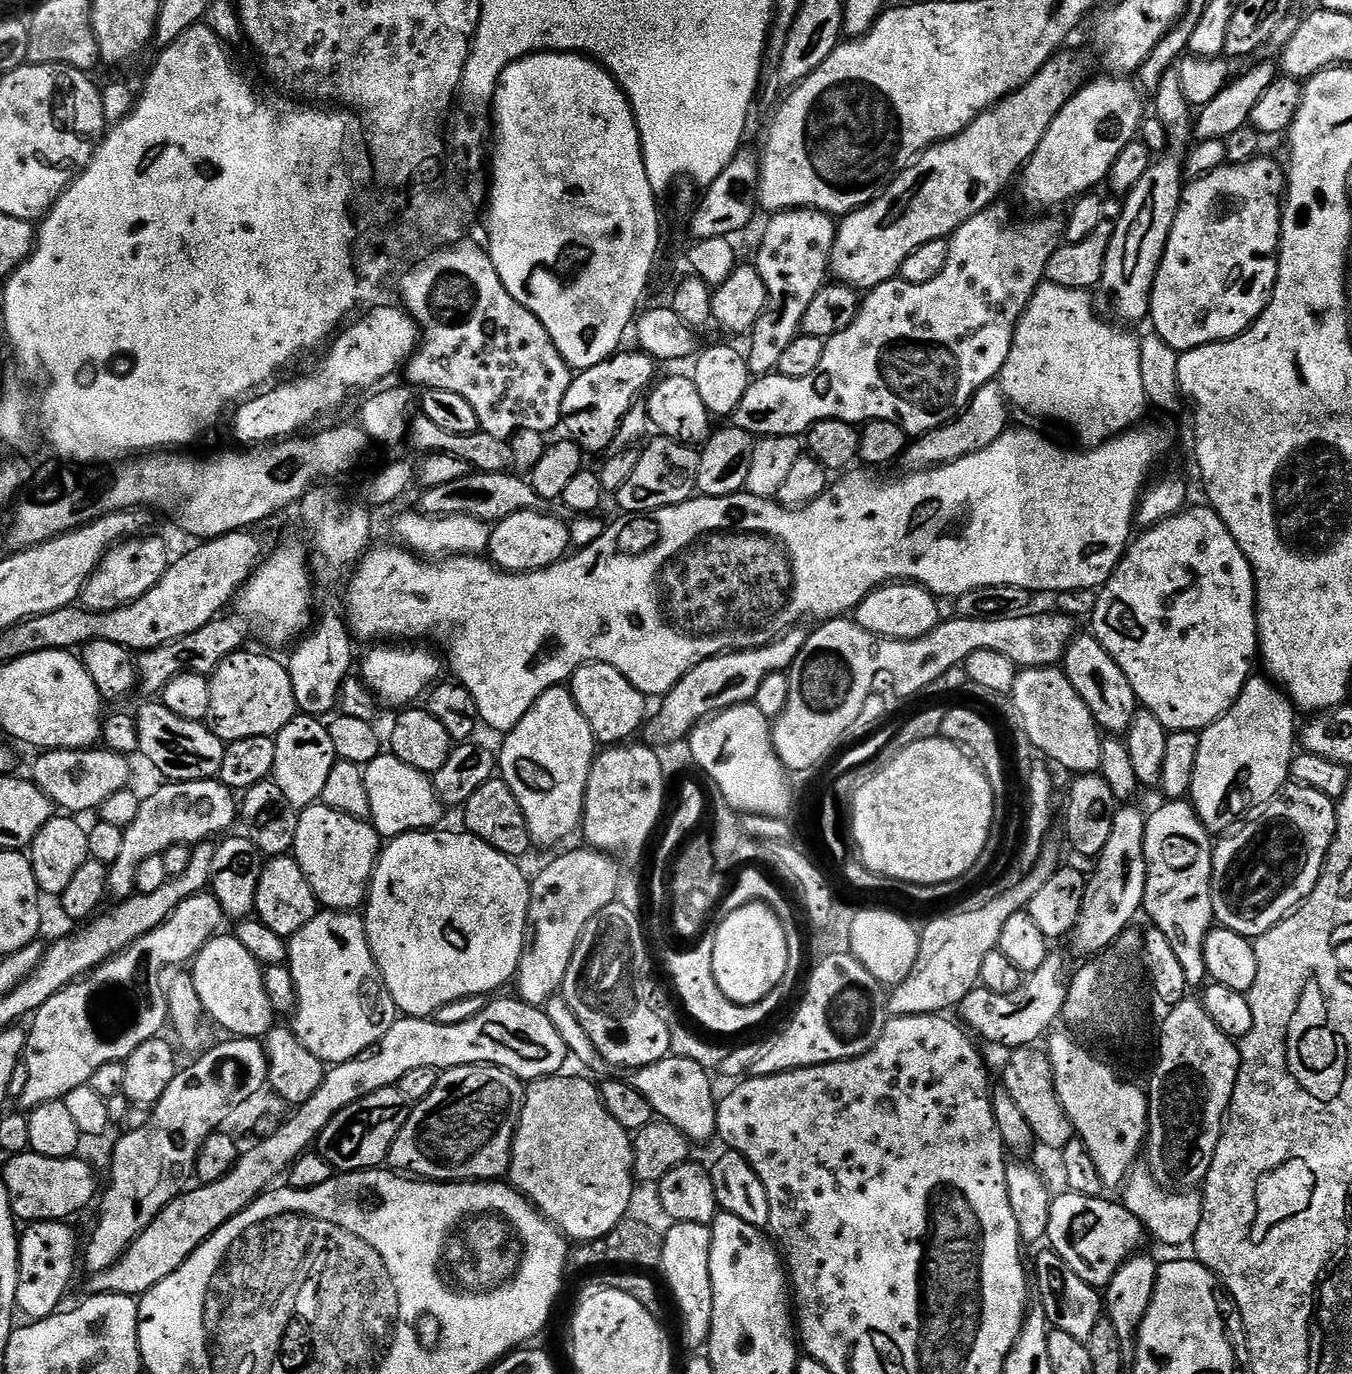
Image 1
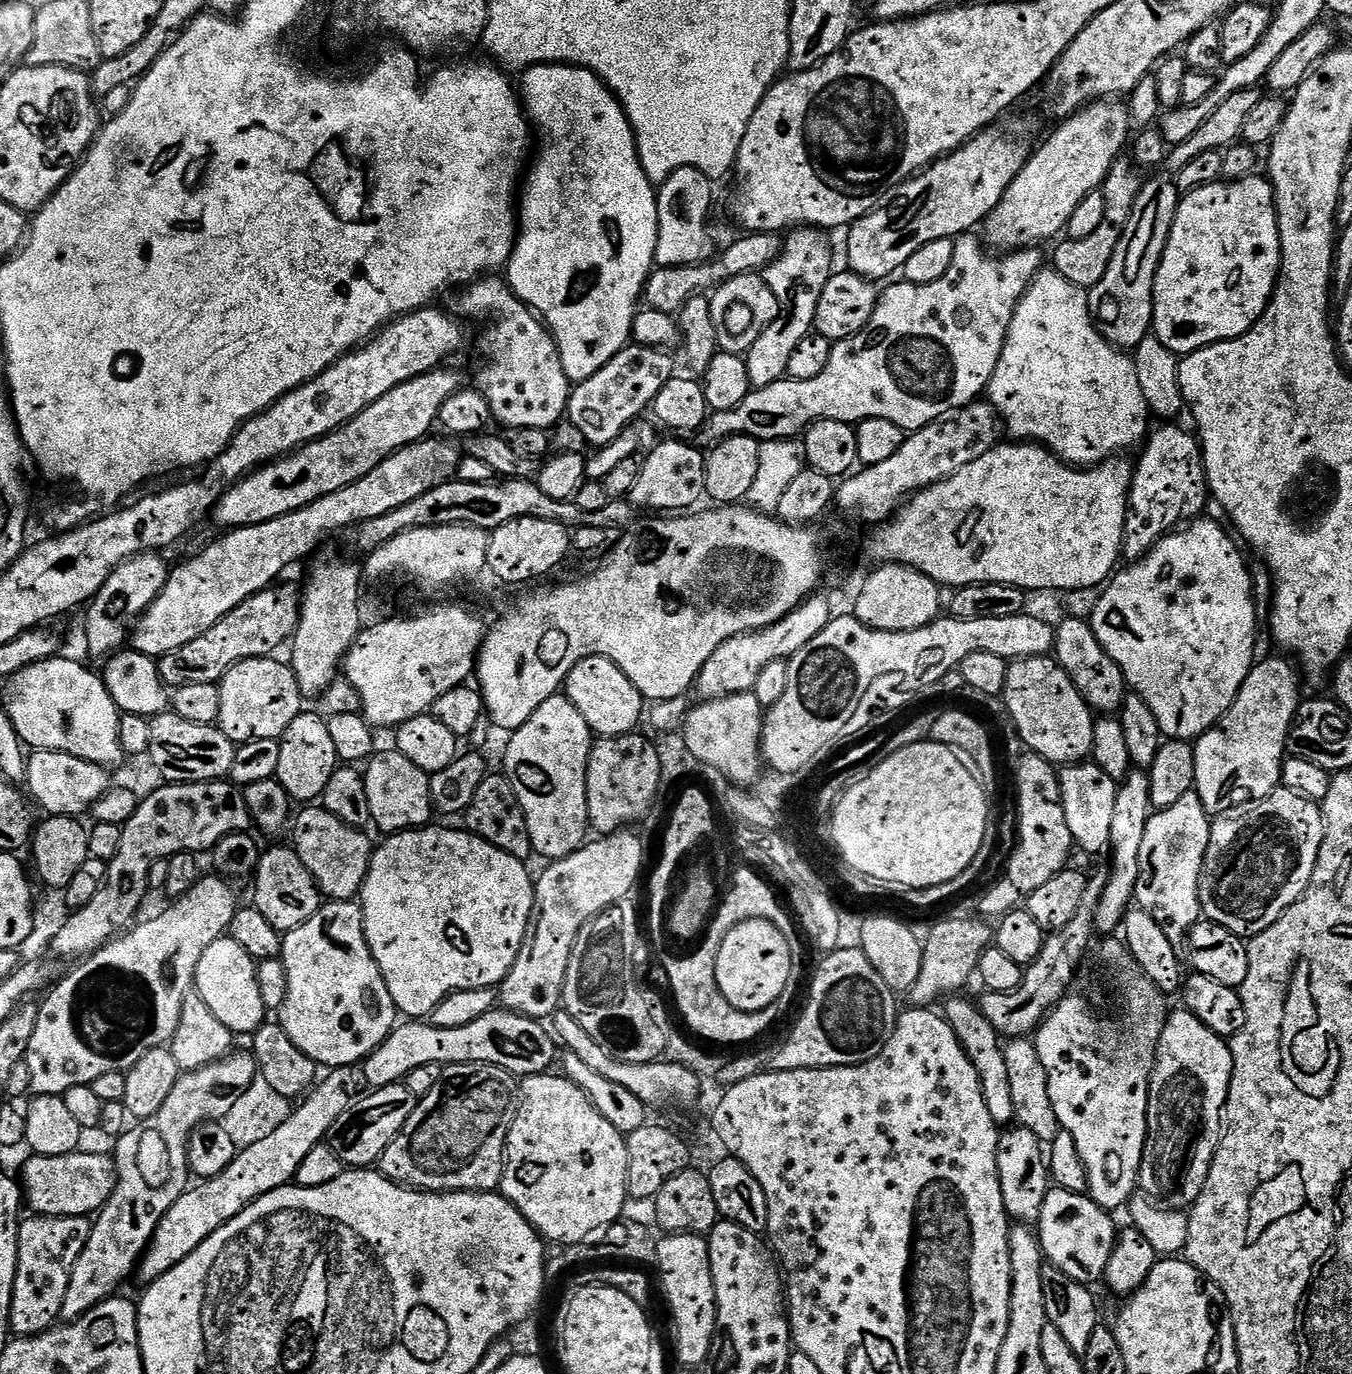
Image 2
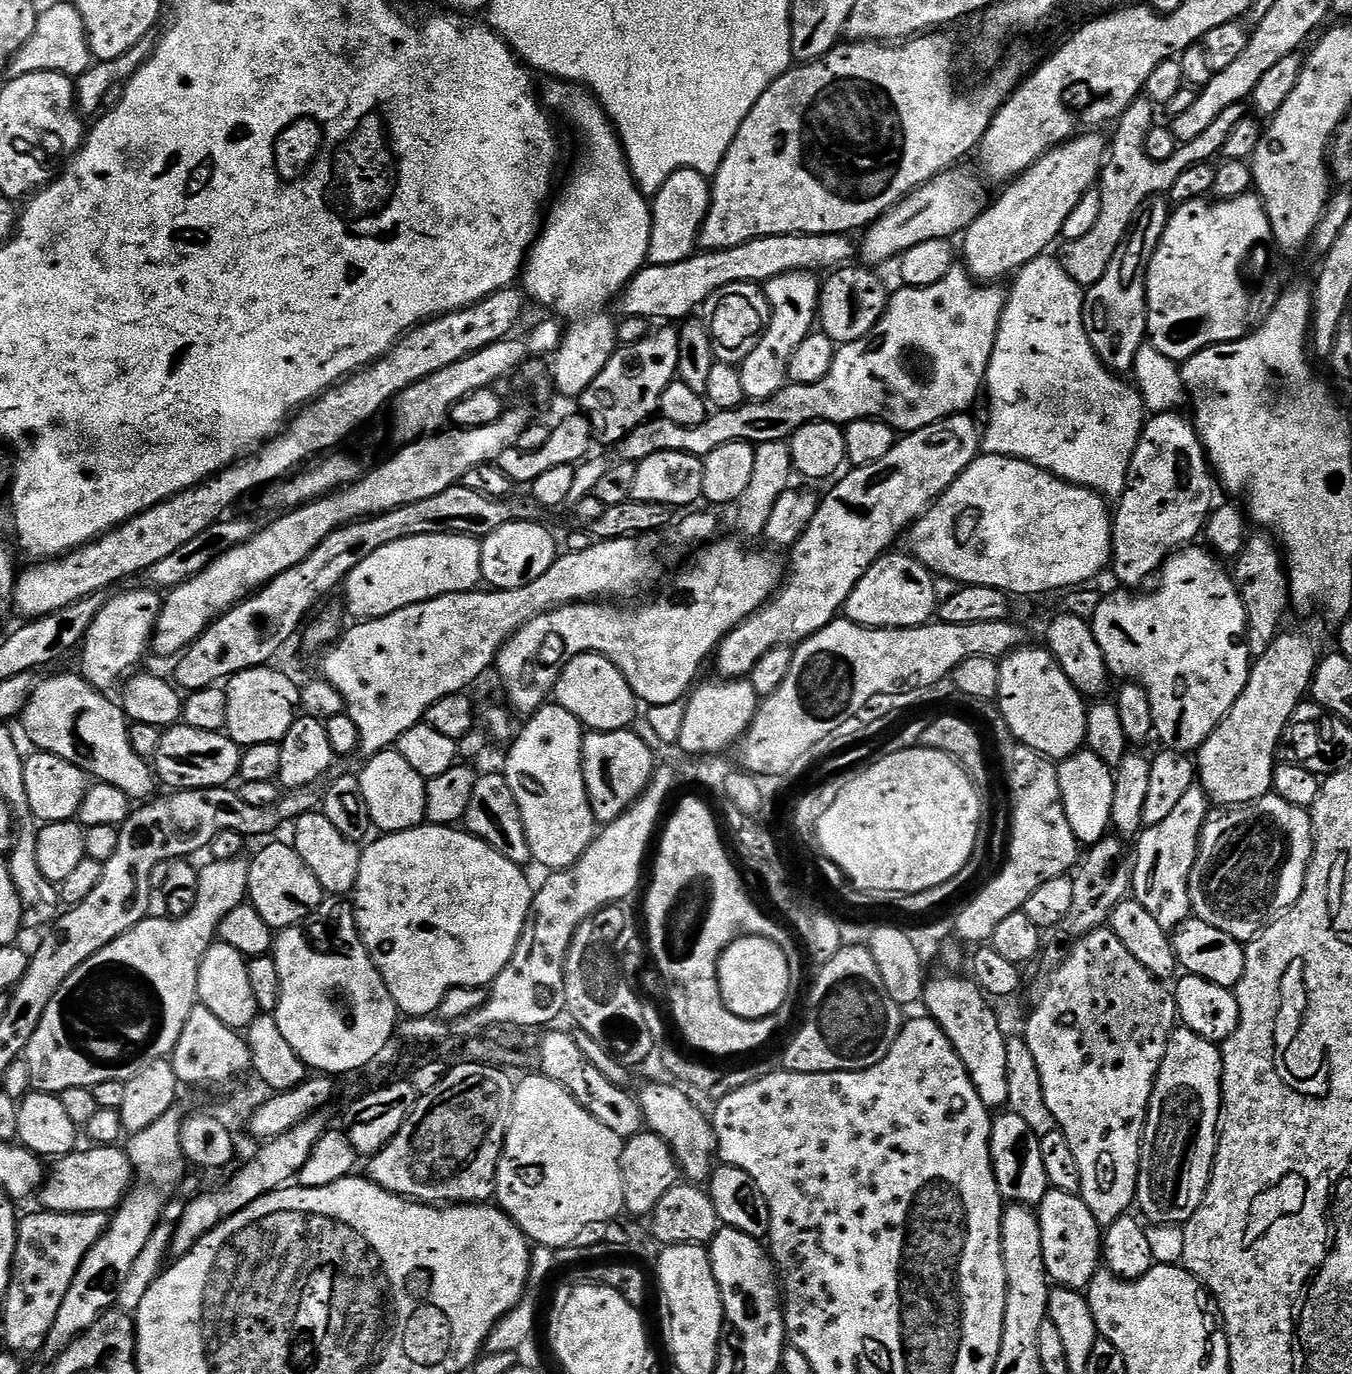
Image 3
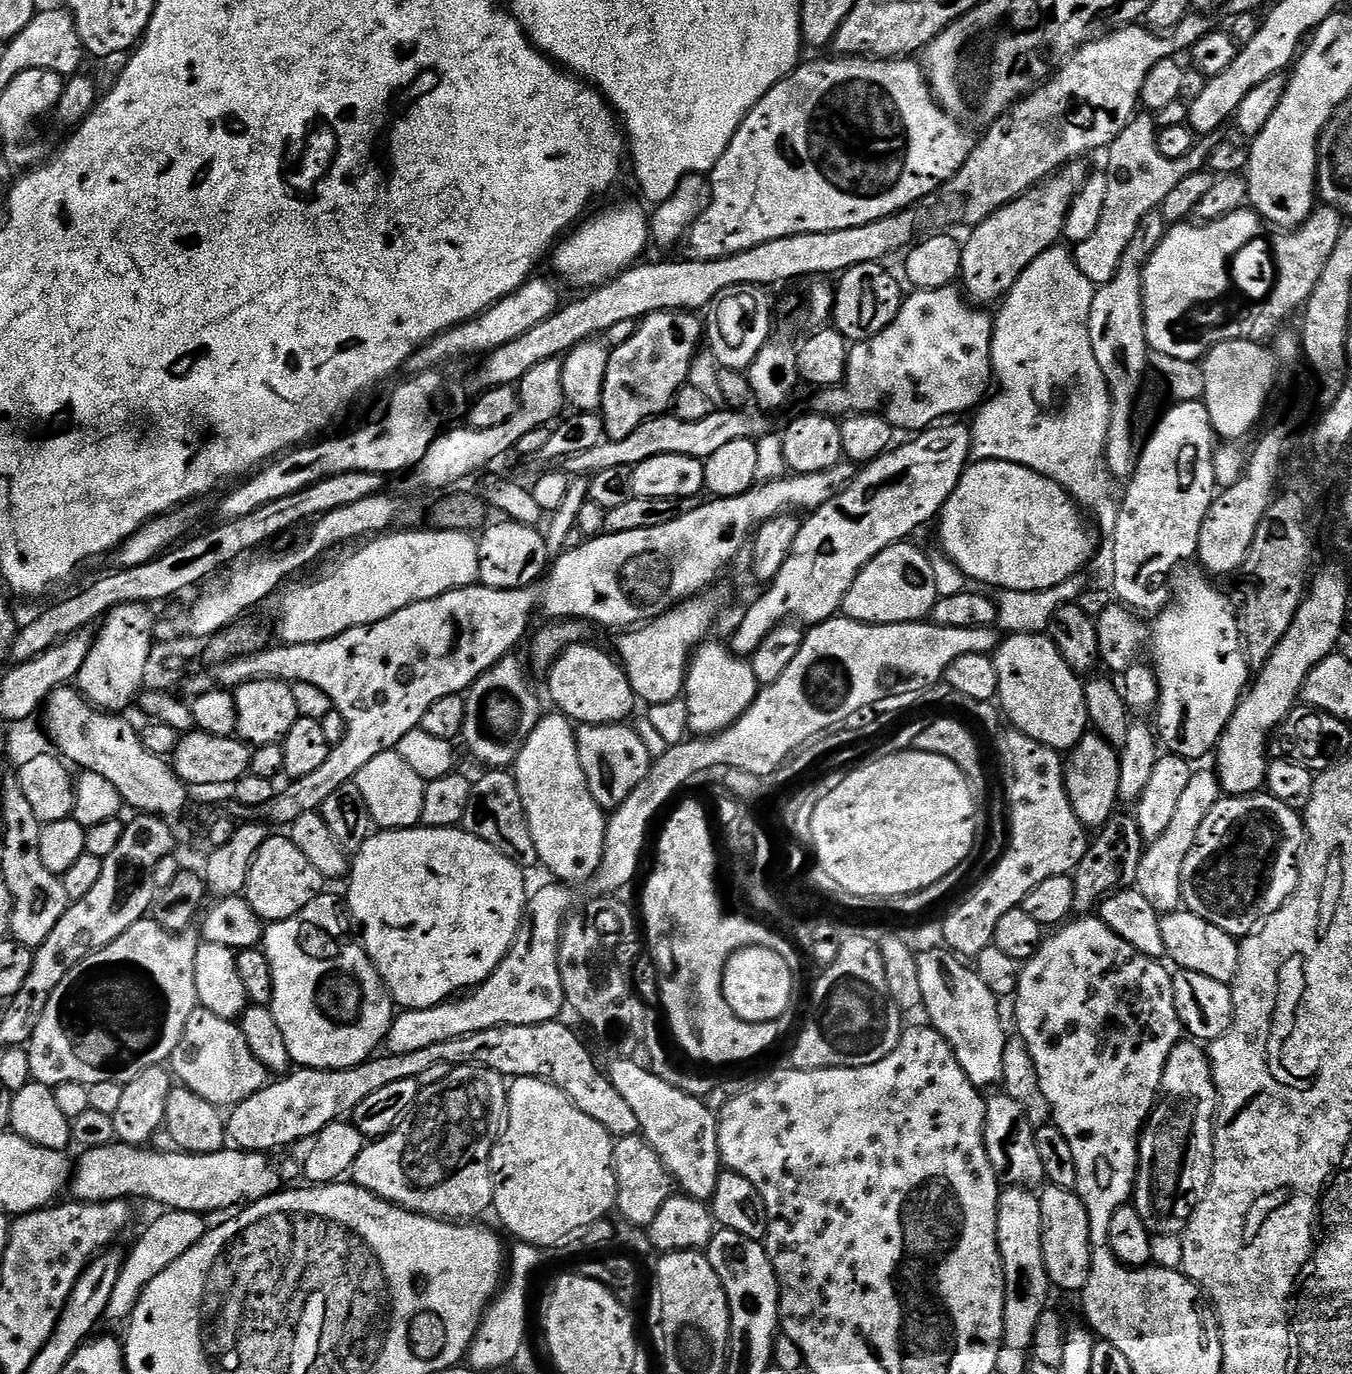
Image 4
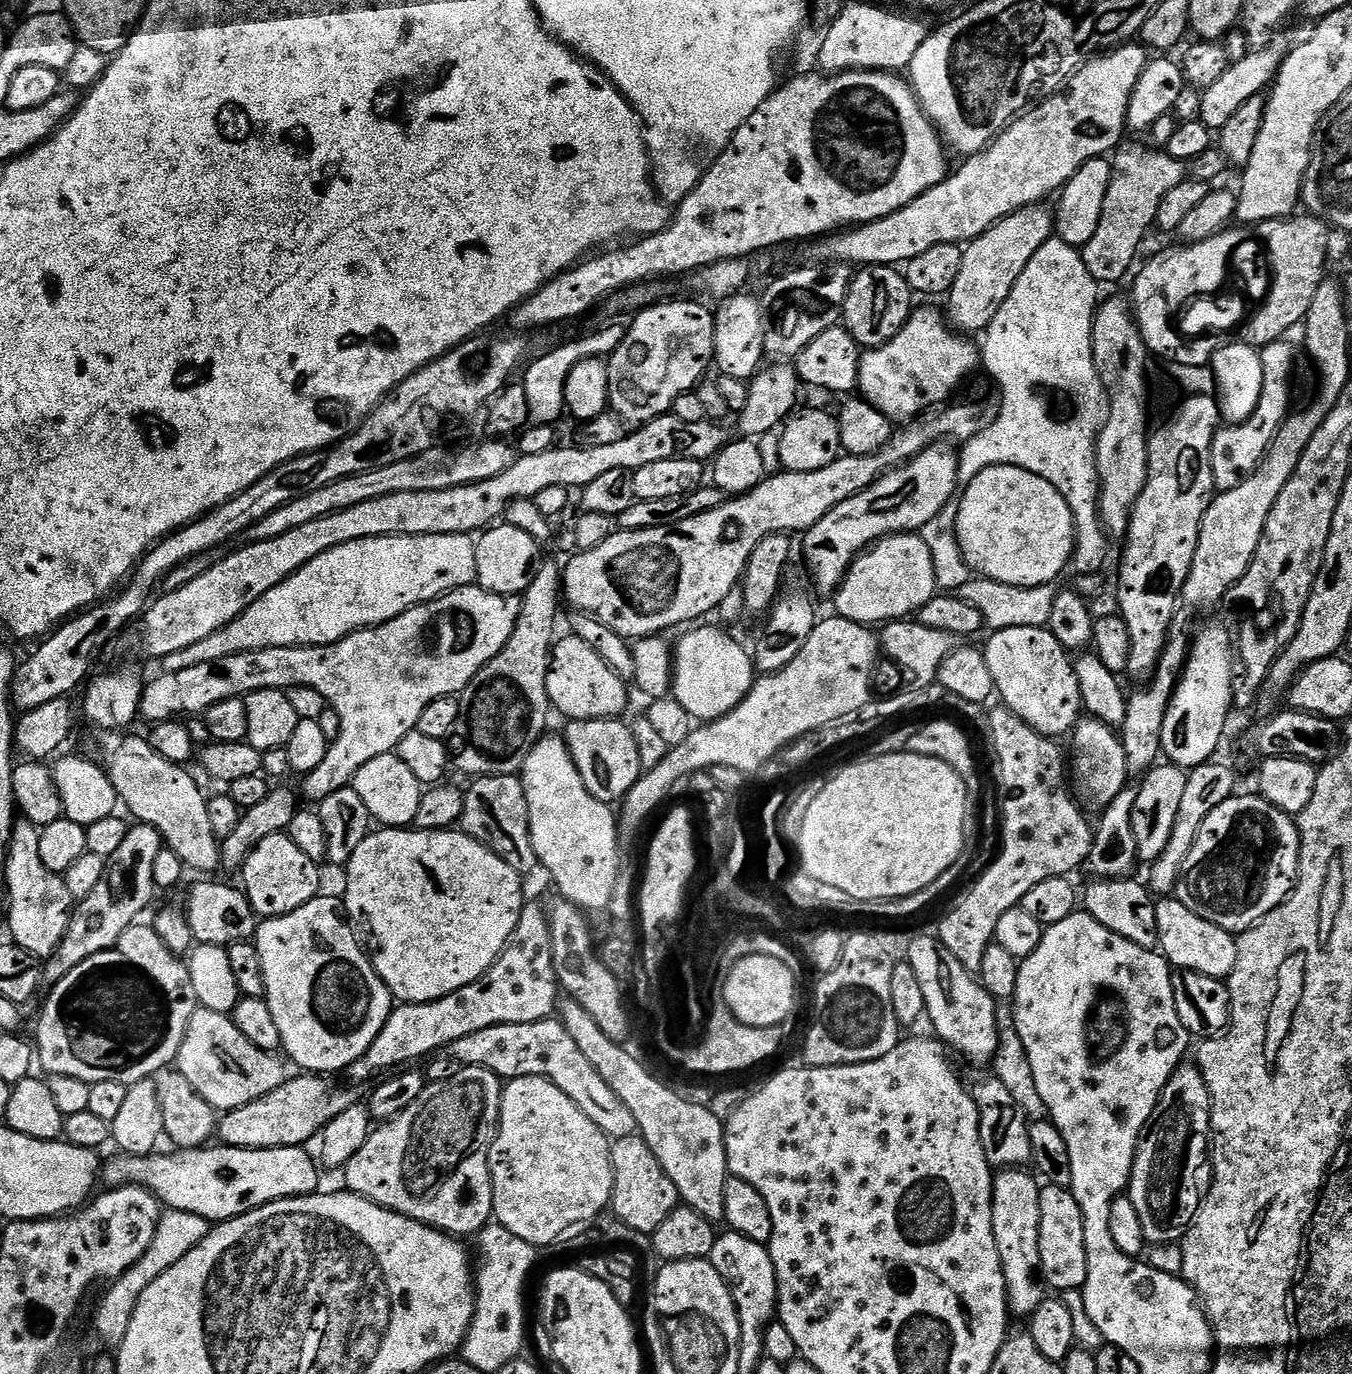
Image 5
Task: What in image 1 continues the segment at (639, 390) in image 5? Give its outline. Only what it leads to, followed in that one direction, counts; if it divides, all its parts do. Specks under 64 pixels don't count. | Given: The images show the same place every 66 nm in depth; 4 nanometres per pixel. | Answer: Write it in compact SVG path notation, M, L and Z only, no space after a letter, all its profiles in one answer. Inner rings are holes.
M621 350L598 366L590 366L573 375L570 390L566 390L566 398L562 402L562 428L568 431L565 433L581 452L591 454L610 448L628 411L641 399L640 391L657 379L656 368L657 361L645 352Z

